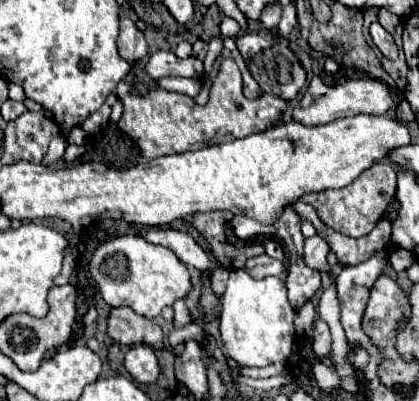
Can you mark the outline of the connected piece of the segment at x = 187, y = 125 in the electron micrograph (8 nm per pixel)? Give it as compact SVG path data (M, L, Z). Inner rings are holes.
M232 58L222 62L206 106L198 106L192 98L166 90L152 90L144 96L128 94L122 100L122 106L124 114L118 120L118 128L138 142L138 148L146 160L154 160L166 154L200 150L234 138L264 132L286 110L286 102L270 94L262 94L258 100L248 100L242 94L242 75Z

